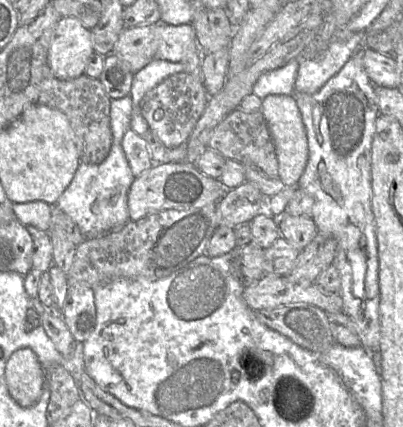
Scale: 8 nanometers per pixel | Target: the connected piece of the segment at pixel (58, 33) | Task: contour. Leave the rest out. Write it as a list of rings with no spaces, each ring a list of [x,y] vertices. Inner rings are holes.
[[[61,17],[53,31],[47,55],[53,75],[68,80],[84,74],[93,53],[90,30],[74,17]]]

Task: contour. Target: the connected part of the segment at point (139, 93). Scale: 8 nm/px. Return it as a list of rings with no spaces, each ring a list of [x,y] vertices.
[[[154,59],[148,65],[134,74],[130,97],[133,104],[133,113],[140,113],[140,101],[143,96],[156,87],[169,76],[185,71],[181,62],[169,62],[162,59]]]

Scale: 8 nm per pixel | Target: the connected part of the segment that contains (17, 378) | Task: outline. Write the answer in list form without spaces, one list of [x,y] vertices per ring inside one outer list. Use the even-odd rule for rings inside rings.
[[[30,348],[14,351],[6,362],[5,382],[13,400],[23,408],[34,406],[46,386],[45,370]]]

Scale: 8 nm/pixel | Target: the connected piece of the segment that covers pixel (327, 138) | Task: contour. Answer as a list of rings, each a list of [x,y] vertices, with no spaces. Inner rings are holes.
[[[359,48],[351,59],[343,66],[343,68],[331,79],[329,79],[326,84],[314,94],[305,93],[294,93],[293,96],[296,100],[298,108],[302,115],[302,120],[307,132],[308,140],[308,161],[305,170],[300,177],[297,187],[306,191],[309,195],[314,198],[314,205],[312,208],[312,213],[309,216],[314,221],[318,233],[330,235],[336,239],[338,247],[336,256],[333,261],[333,265],[337,268],[341,278],[341,288],[339,294],[343,300],[343,312],[352,320],[354,323],[356,332],[360,338],[361,346],[368,352],[373,352],[378,350],[380,344],[380,314],[379,314],[379,302],[380,302],[380,292],[379,292],[379,261],[378,261],[378,245],[376,237],[376,229],[374,223],[374,214],[372,211],[372,188],[371,188],[371,148],[372,141],[376,129],[376,118],[380,114],[378,106],[378,97],[375,93],[375,85],[372,83],[368,77],[364,66],[363,66],[363,49]]]

